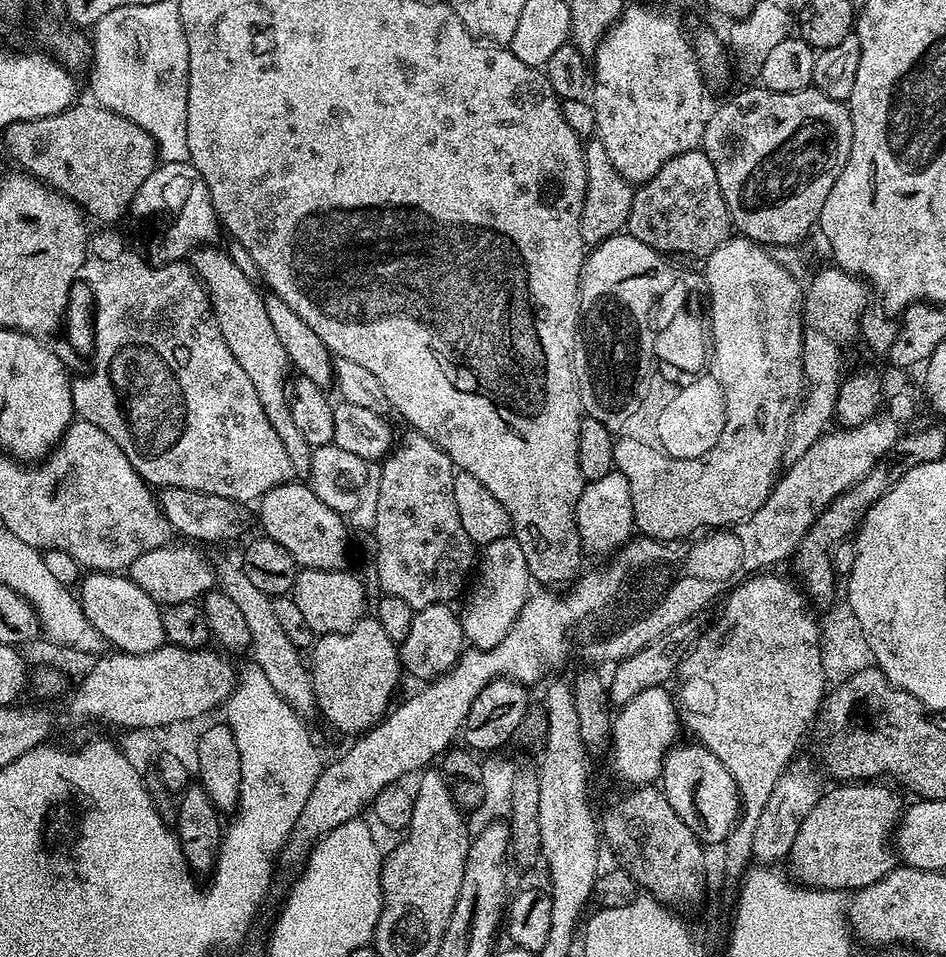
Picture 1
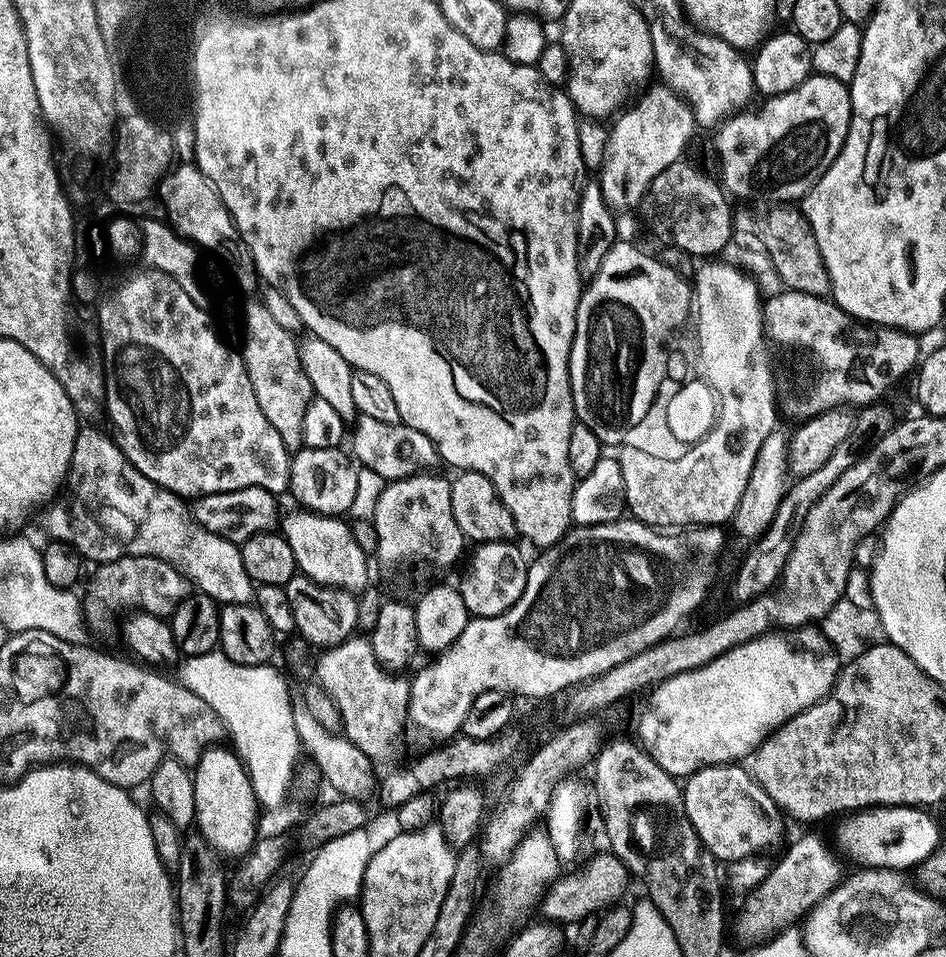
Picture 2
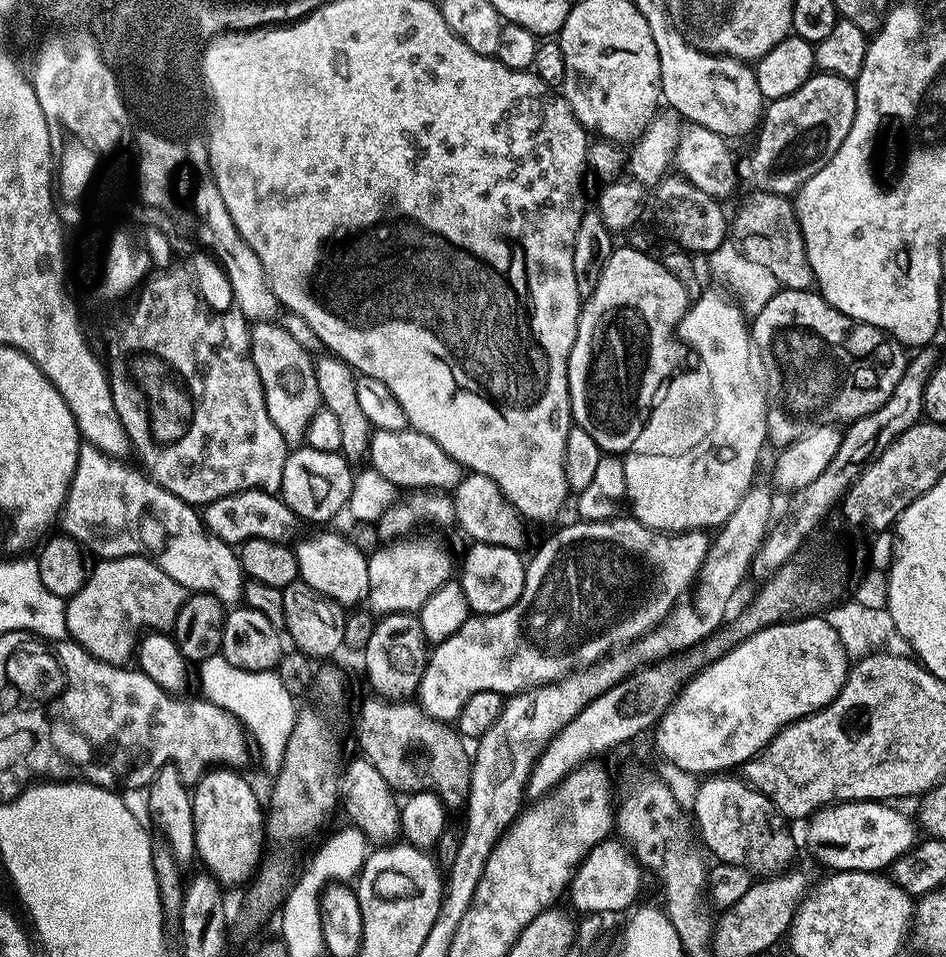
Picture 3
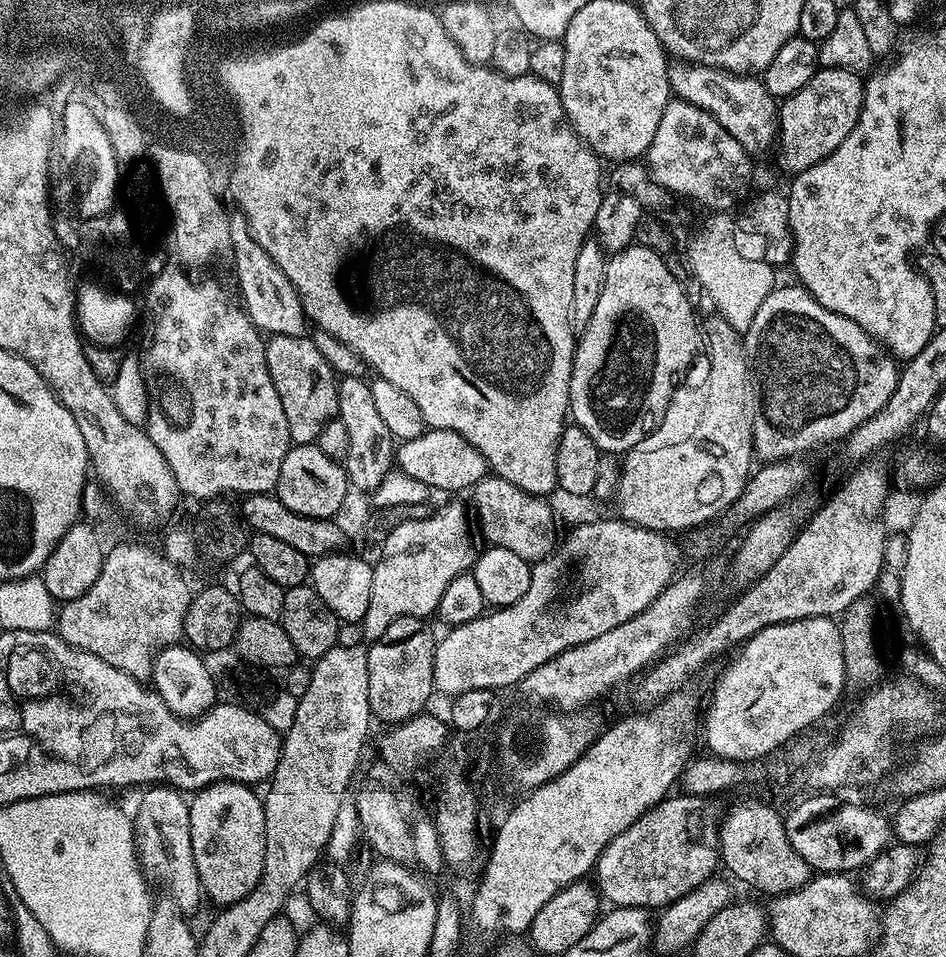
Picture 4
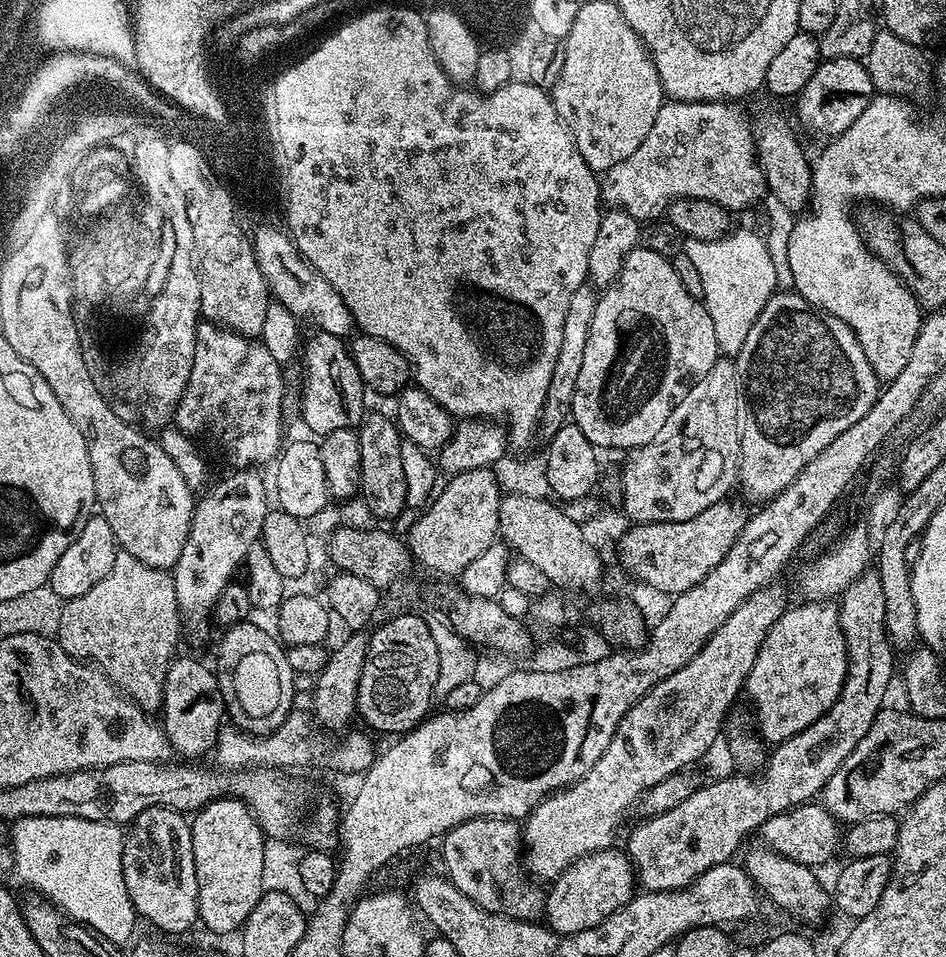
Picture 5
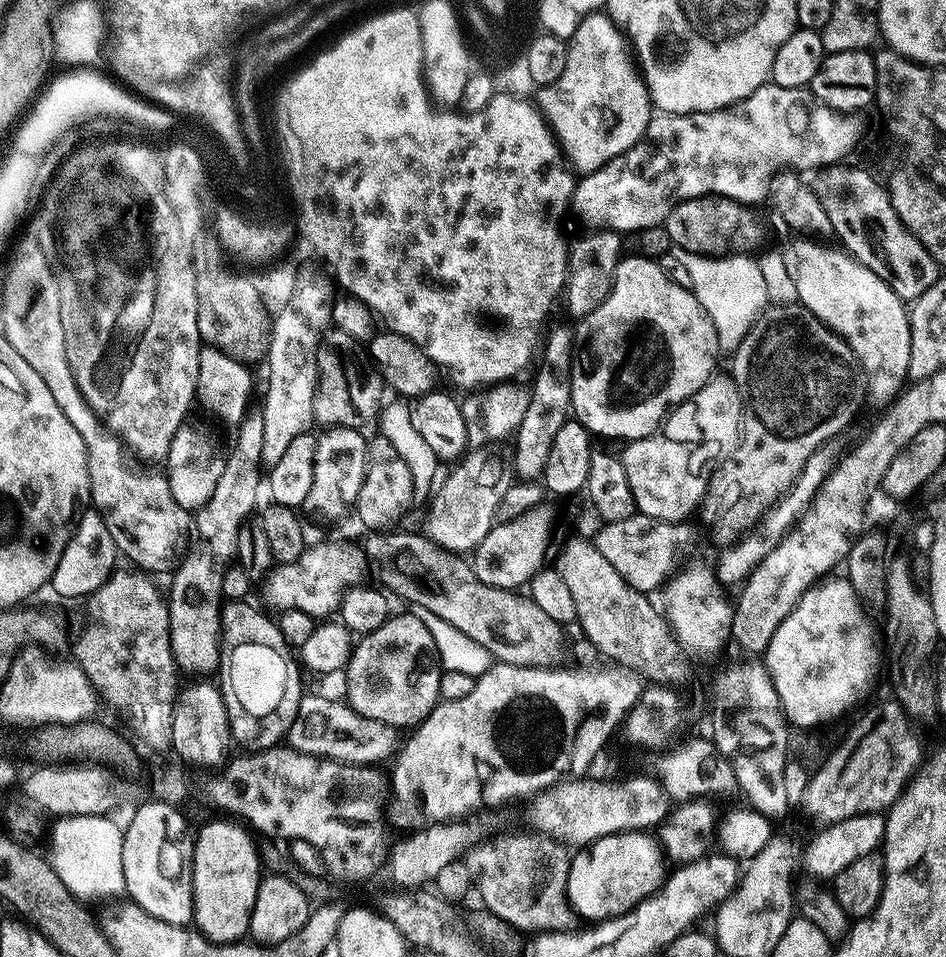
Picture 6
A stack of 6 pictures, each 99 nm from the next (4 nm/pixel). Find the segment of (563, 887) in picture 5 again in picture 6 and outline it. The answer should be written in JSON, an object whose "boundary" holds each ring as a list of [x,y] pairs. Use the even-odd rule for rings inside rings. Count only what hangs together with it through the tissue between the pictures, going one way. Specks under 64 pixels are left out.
{"boundary":[[[647,831],[603,836],[577,852],[572,856],[567,887],[568,900],[581,921],[612,920],[631,912],[638,902],[654,895],[666,879],[666,853],[659,839]]]}

